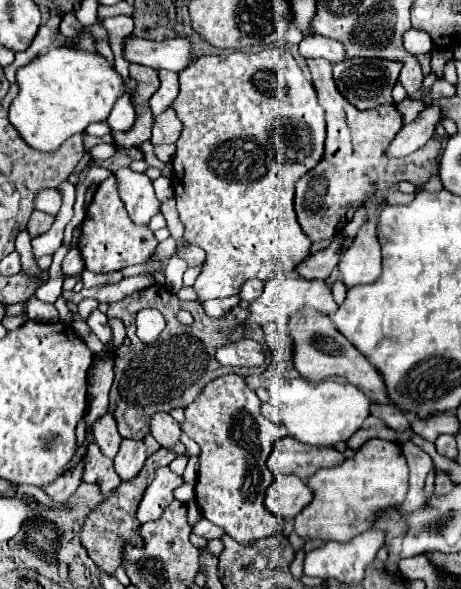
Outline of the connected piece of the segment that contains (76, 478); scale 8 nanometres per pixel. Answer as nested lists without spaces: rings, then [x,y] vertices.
[[[80,457],[80,461],[68,469],[68,473],[64,473],[62,477],[58,477],[56,481],[52,481],[48,487],[44,487],[44,493],[58,505],[68,501],[68,497],[76,491],[76,487],[82,483],[82,471],[84,471],[84,457]]]

